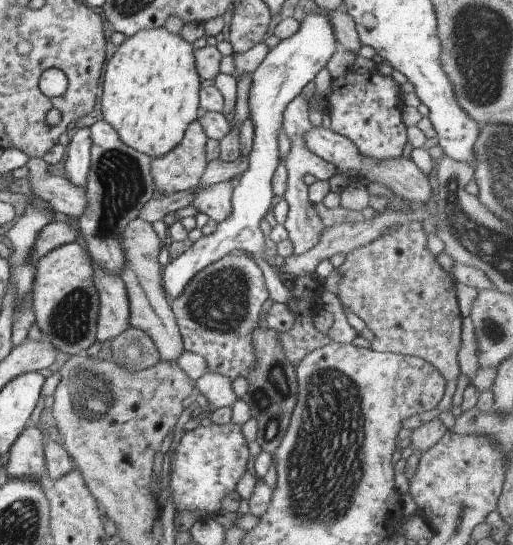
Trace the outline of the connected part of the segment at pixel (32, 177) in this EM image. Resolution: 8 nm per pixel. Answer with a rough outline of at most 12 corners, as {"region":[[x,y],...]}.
{"region":[[46,163],[25,164],[33,195],[60,215],[78,217],[87,207],[84,186],[48,175]]}

